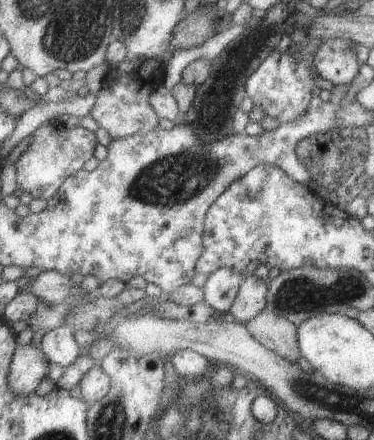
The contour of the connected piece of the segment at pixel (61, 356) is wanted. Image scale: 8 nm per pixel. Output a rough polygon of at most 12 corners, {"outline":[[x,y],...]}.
{"outline":[[67,324],[47,332],[41,344],[50,361],[71,366],[82,355]]}

